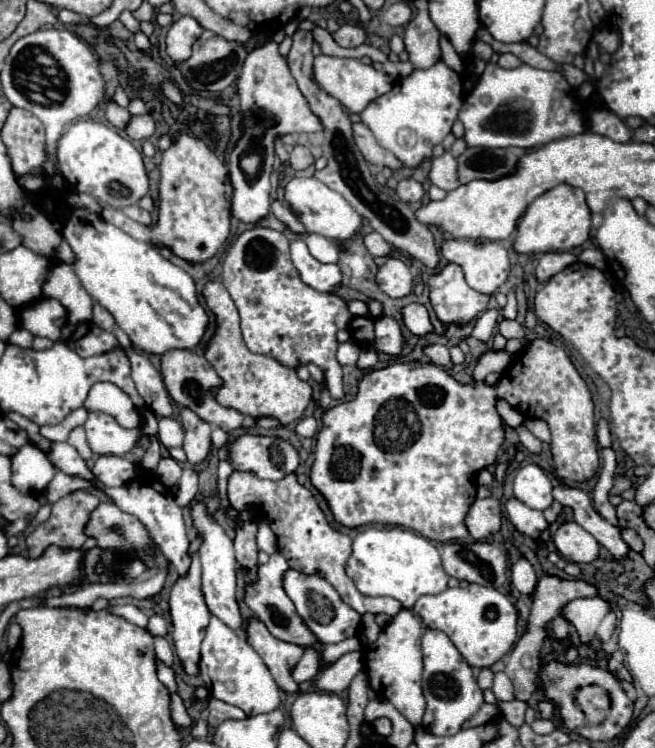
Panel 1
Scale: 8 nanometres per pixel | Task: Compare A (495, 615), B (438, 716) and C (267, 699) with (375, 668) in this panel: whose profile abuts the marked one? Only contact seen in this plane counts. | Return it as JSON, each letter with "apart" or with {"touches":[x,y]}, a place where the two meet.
{"A":{"touches":[420,617]},"B":{"touches":[421,677]},"C":"apart"}

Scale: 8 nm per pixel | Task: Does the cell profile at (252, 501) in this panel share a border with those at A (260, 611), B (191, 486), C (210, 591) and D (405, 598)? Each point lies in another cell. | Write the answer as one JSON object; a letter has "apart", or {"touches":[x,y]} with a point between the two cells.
{"A":{"touches":[285,558]},"B":"apart","C":{"touches":[234,553]},"D":{"touches":[356,586]}}

